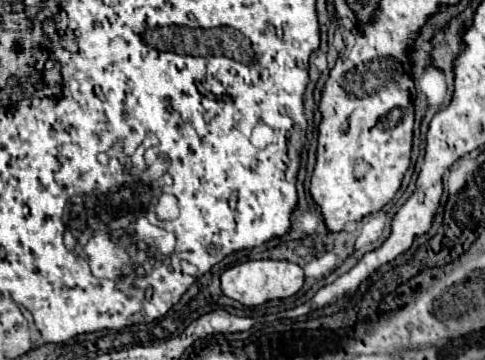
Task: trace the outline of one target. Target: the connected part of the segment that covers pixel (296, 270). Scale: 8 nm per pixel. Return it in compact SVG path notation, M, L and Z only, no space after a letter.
M249 260L226 269L220 277L220 283L222 283L222 293L226 297L230 297L246 307L256 307L256 305L262 305L264 301L286 299L286 297L296 295L300 291L300 287L304 285L304 271L296 263L290 263L290 261Z

